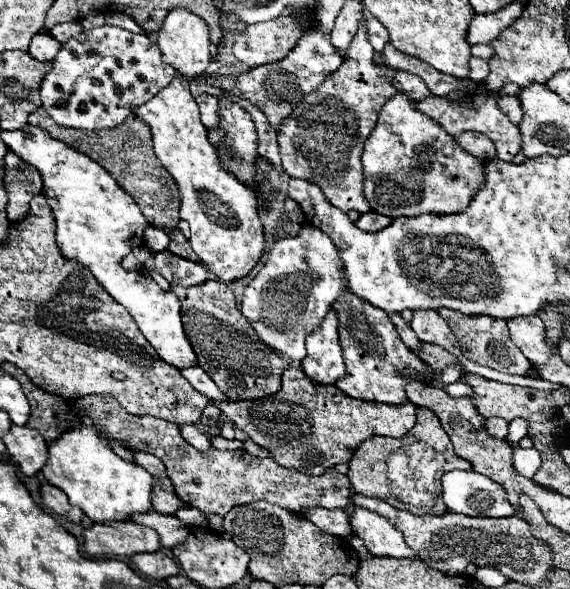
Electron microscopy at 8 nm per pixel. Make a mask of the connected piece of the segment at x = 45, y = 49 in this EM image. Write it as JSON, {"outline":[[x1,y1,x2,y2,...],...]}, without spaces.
{"outline":[[38,33,30,44,30,55,36,61,52,61,60,49,62,43,58,43,50,33]]}

